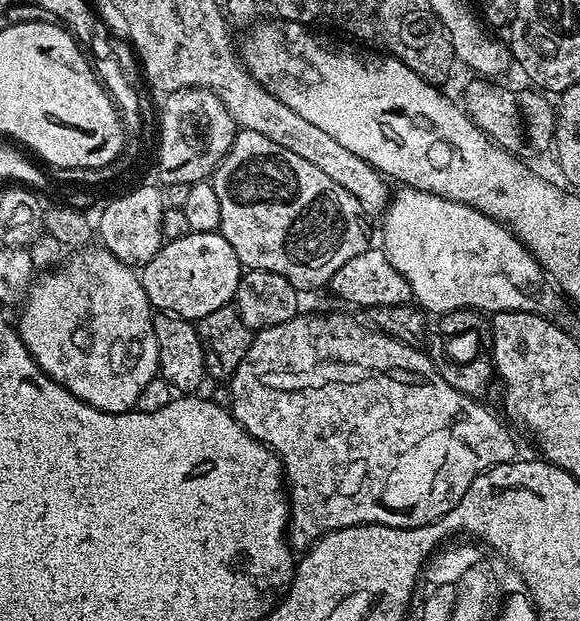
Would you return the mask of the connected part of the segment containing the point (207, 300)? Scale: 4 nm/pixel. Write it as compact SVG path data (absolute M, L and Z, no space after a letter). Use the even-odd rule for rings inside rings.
M218 231L189 233L183 239L165 241L155 259L140 266L139 276L154 310L196 323L203 319L203 315L219 311L219 307L236 298L242 272L243 266L235 255L235 247L231 247Z

